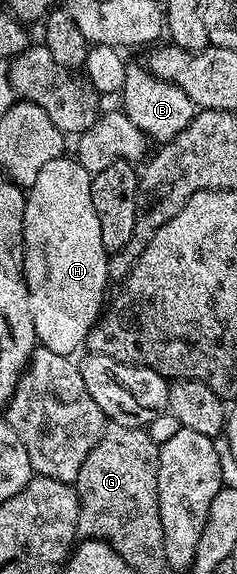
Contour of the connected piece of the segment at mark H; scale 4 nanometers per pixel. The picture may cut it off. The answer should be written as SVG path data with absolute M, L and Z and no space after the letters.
M63 157L56 161L48 161L44 169L40 169L40 177L28 189L26 196L26 208L24 209L24 233L22 234L22 268L26 274L26 284L28 285L28 297L30 298L30 308L32 309L32 325L34 326L34 338L41 346L52 349L52 353L73 356L77 347L81 348L86 342L88 333L94 328L94 322L104 310L104 300L107 298L106 283L110 279L106 260L108 253L104 249L104 241L100 241L100 217L96 213L96 205L92 205L92 189L90 188L90 174L78 163L77 158Z

